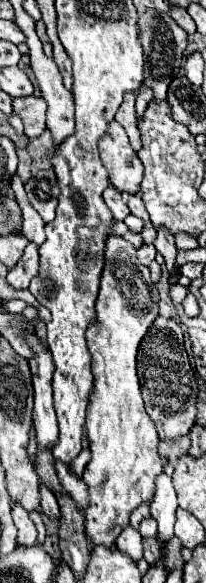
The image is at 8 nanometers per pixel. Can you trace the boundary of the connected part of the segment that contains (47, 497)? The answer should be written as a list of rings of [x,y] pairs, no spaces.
[[[40,485],[40,495],[42,495],[42,501],[40,501],[42,511],[44,511],[50,519],[58,519],[58,517],[60,517],[60,509],[58,509],[58,501],[56,501],[54,493],[52,493],[46,485]]]

